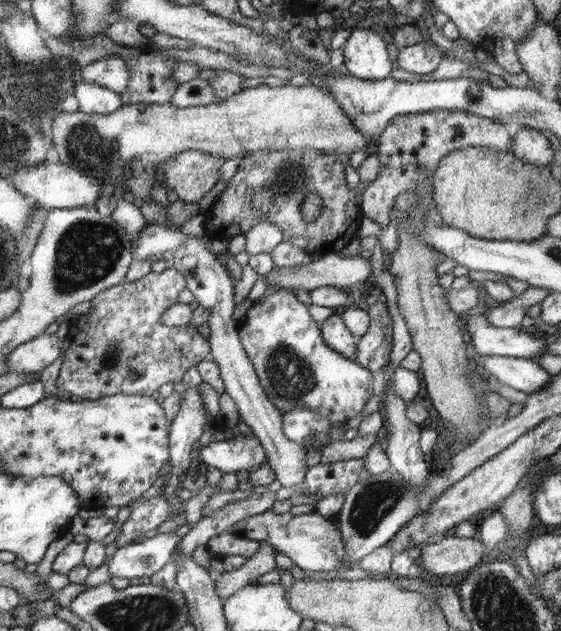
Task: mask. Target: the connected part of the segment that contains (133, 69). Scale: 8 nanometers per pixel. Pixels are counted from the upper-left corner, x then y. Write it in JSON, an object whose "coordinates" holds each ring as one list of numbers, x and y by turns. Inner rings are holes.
{"coordinates":[[146,52,138,59,126,61,130,79,128,87,120,93,123,103,170,103,179,88,172,77,174,66,174,57,153,52]]}

